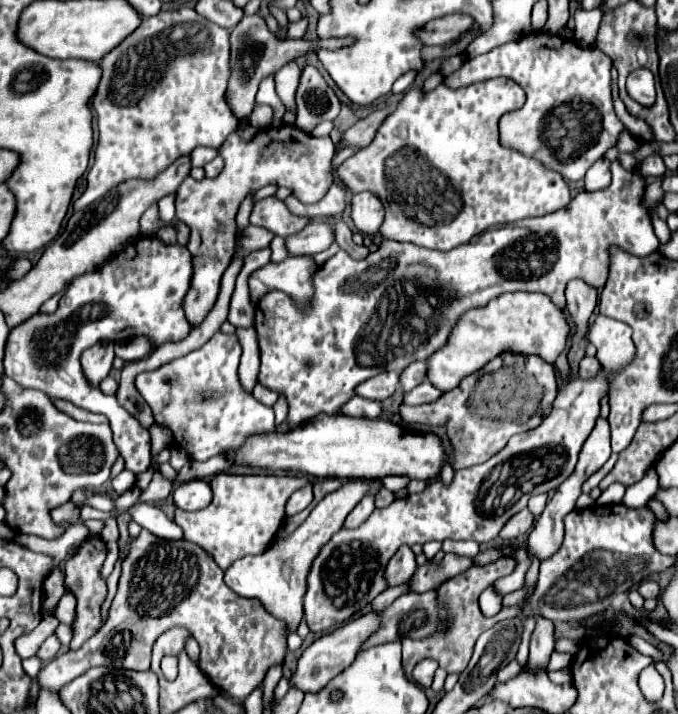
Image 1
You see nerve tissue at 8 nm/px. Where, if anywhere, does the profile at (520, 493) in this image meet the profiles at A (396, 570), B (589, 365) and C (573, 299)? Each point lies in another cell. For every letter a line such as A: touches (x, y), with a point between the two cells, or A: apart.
A: touches (390, 559)
B: touches (599, 372)
C: touches (588, 329)

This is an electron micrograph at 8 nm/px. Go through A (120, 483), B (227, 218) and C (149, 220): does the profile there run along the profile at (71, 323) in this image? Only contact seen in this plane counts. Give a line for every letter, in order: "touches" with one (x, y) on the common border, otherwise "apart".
A: touches (130, 470)
B: touches (188, 287)
C: touches (147, 235)

